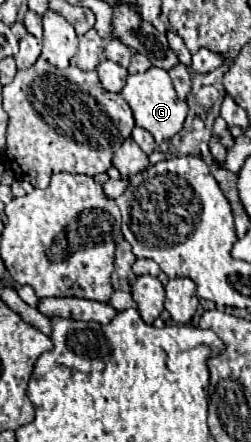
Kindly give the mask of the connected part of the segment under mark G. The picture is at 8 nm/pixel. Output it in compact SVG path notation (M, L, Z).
M150 67L144 73L128 75L126 85L120 91L120 95L128 101L132 113L134 113L136 125L150 131L154 135L156 143L162 143L164 139L174 137L182 129L184 119L188 115L188 103L178 99L178 93L176 93L176 89L172 85L172 79L170 79L168 71L158 69L158 67Z

